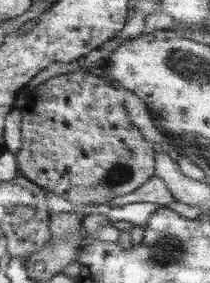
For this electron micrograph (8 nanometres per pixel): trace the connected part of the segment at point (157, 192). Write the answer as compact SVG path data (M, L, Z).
M152 175L150 177L150 180L147 180L144 184L142 184L142 186L139 186L134 192L131 192L130 194L126 194L124 196L117 196L116 198L113 198L112 200L108 201L106 207L100 208L107 209L109 207L119 207L124 206L125 204L130 204L131 202L151 202L154 204L160 204L161 206L166 206L174 201L175 198L173 194L168 190L168 187L164 184L164 181L160 177Z

